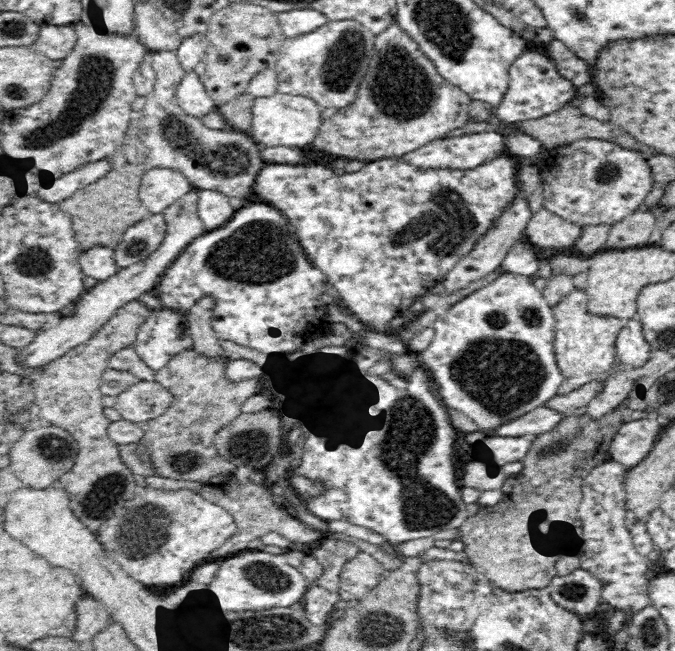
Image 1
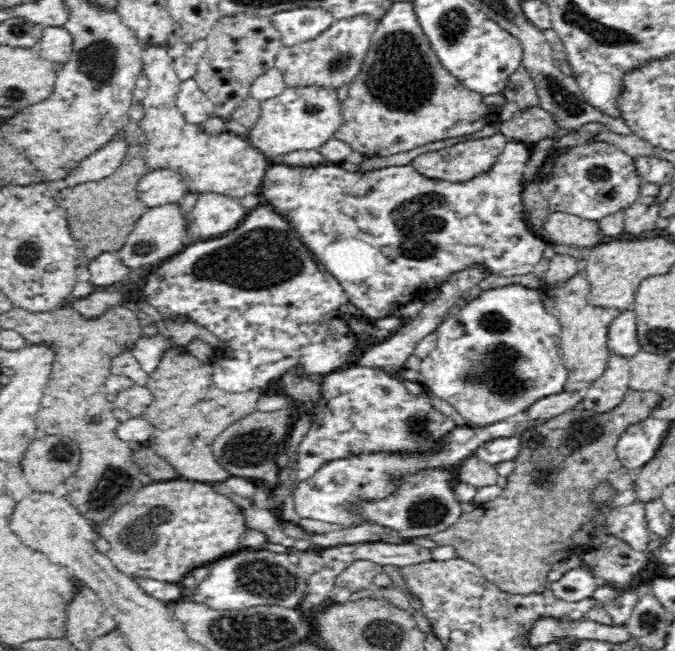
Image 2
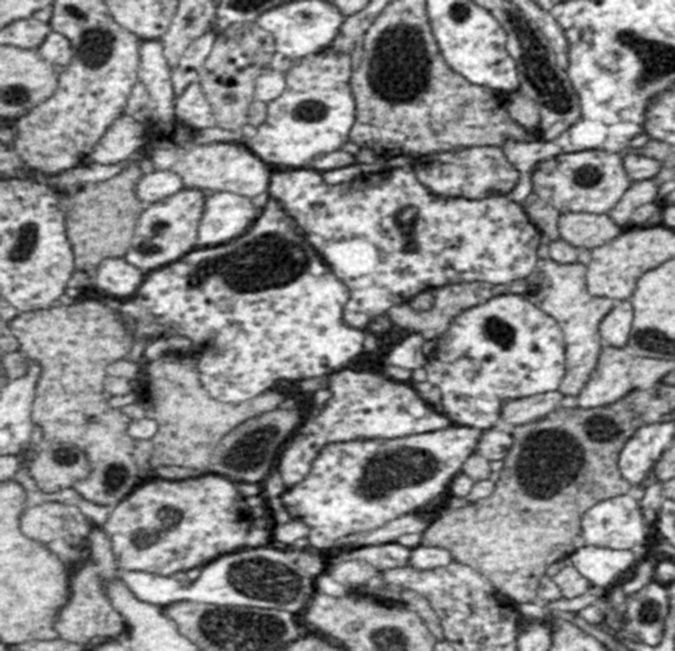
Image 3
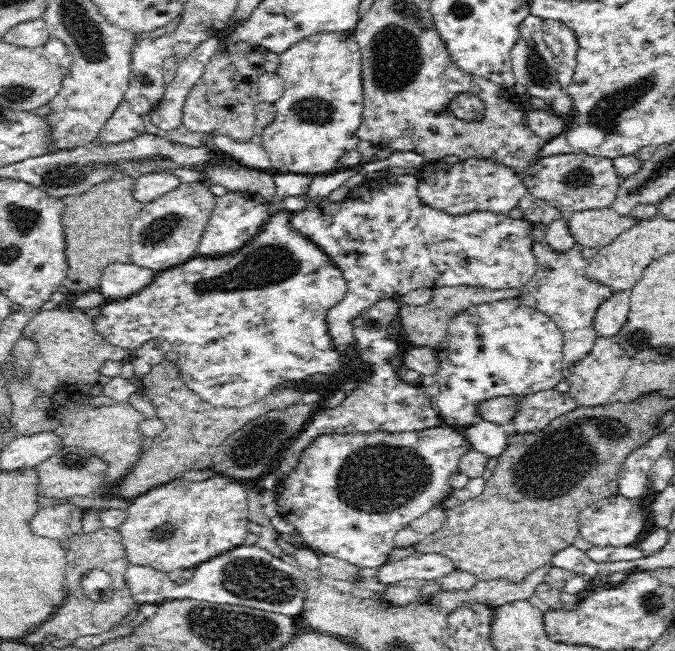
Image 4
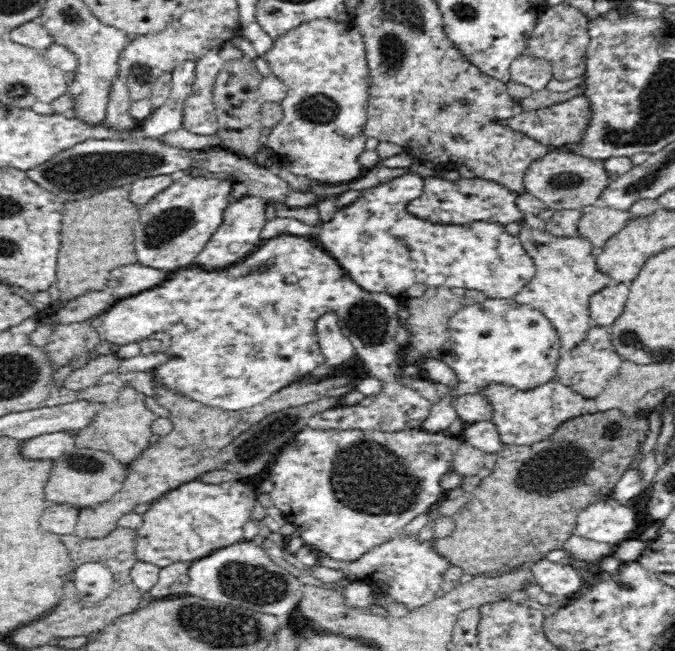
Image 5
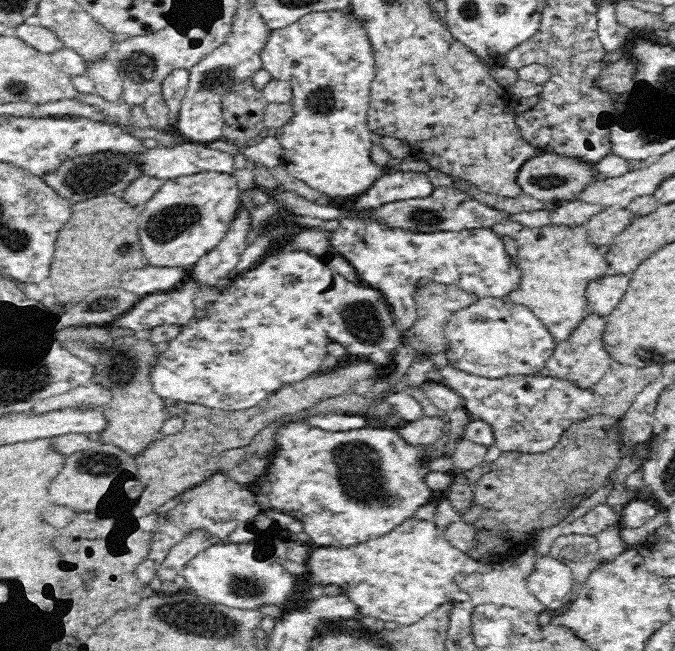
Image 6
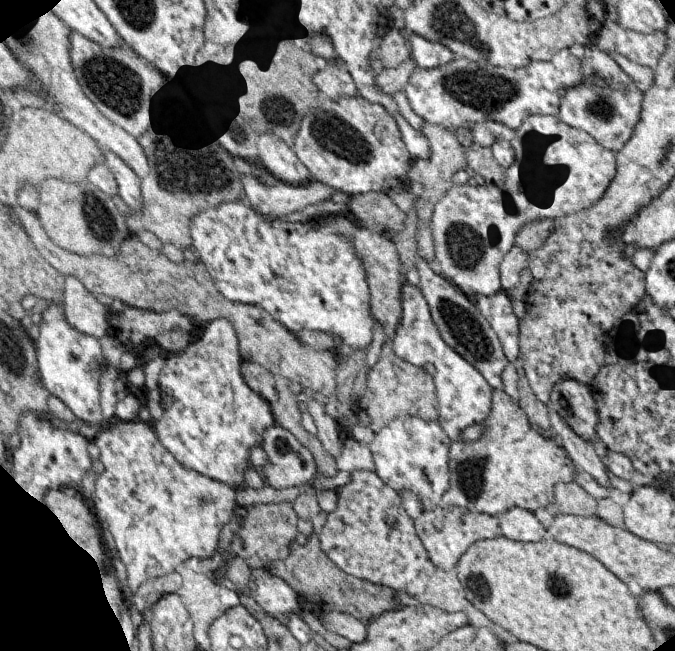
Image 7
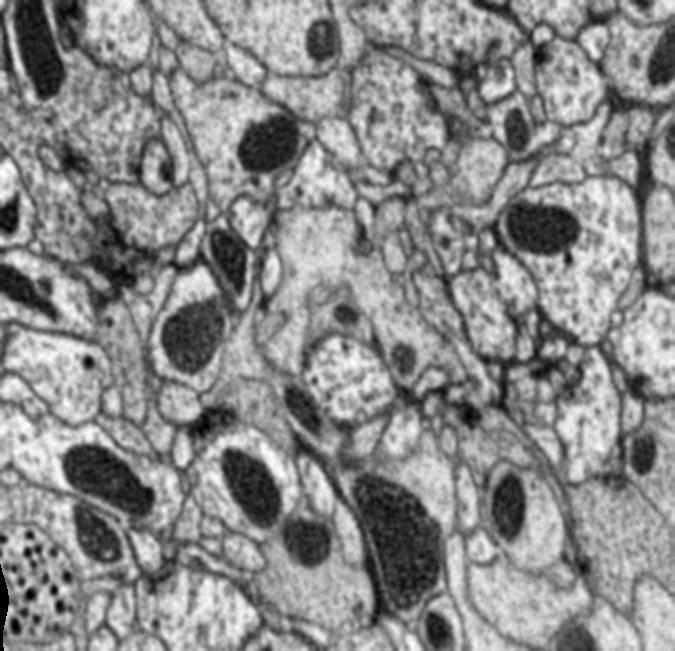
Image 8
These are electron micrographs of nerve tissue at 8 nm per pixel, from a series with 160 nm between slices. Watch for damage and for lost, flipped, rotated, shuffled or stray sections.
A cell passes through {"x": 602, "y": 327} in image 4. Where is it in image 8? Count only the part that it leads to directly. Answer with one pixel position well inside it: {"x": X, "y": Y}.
{"x": 247, "y": 69}

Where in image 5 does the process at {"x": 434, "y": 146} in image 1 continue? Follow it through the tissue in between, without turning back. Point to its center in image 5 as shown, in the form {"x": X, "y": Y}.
{"x": 469, "y": 200}

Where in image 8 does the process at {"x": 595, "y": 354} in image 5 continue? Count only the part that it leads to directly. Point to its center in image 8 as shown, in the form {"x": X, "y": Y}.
{"x": 311, "y": 98}

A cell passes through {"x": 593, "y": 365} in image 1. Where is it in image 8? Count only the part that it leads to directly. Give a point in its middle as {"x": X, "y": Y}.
{"x": 244, "y": 141}

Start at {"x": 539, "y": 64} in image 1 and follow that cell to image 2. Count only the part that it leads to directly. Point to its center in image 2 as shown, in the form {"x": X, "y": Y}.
{"x": 520, "y": 92}

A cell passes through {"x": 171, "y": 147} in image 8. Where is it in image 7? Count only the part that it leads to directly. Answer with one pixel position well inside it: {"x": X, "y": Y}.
{"x": 579, "y": 451}

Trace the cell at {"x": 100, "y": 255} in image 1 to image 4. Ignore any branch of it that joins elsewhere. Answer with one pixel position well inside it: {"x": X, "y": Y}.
{"x": 119, "y": 281}

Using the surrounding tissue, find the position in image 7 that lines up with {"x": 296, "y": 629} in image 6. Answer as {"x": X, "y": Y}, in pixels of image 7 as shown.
{"x": 62, "y": 459}

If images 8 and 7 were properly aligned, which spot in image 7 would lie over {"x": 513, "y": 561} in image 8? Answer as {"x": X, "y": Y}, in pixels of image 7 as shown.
{"x": 79, "y": 186}

